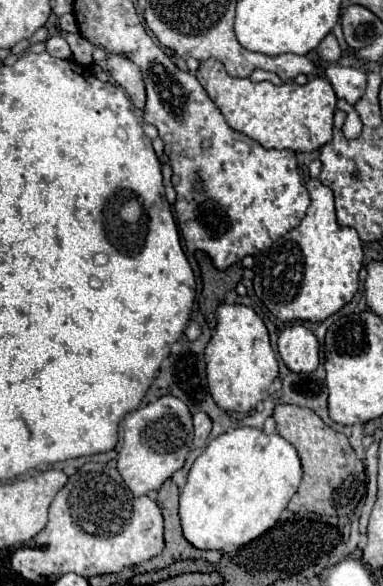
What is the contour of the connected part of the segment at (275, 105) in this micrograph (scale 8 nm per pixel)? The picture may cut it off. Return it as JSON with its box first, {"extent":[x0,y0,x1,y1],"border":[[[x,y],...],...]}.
{"extent":[196,59,336,153],"border":[[[206,59],[200,63],[200,67],[196,71],[196,79],[206,89],[208,97],[216,103],[216,107],[222,111],[228,125],[232,129],[252,137],[264,149],[292,149],[292,151],[308,153],[308,151],[320,149],[324,143],[328,143],[332,139],[332,117],[334,117],[334,109],[336,109],[336,93],[334,93],[330,81],[324,77],[314,77],[306,85],[298,85],[298,83],[290,81],[290,83],[276,87],[268,81],[252,83],[250,79],[230,77],[218,59]]]}

